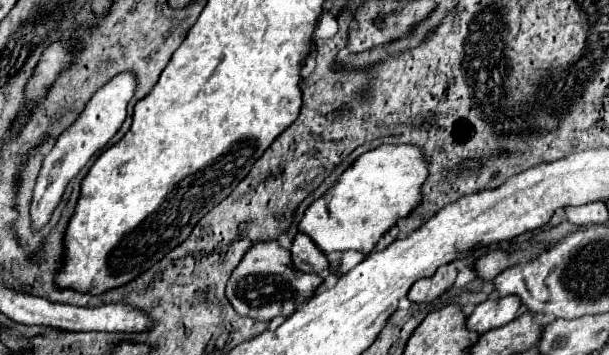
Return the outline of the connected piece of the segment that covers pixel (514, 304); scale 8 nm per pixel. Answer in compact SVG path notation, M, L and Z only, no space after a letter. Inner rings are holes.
M507 295L501 299L487 299L479 303L473 315L467 321L467 327L477 333L487 333L489 329L497 329L503 323L509 323L517 317L521 307L521 299L517 295Z

